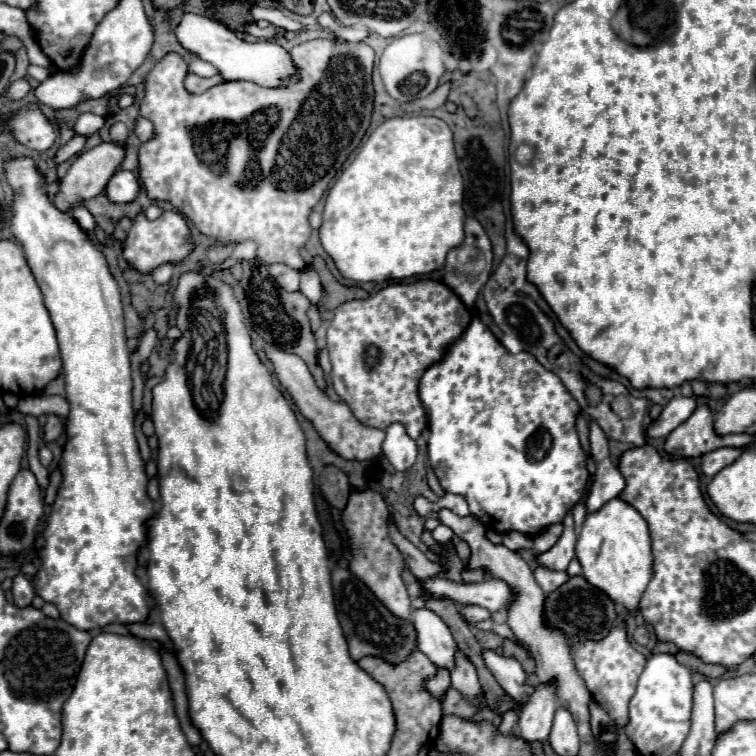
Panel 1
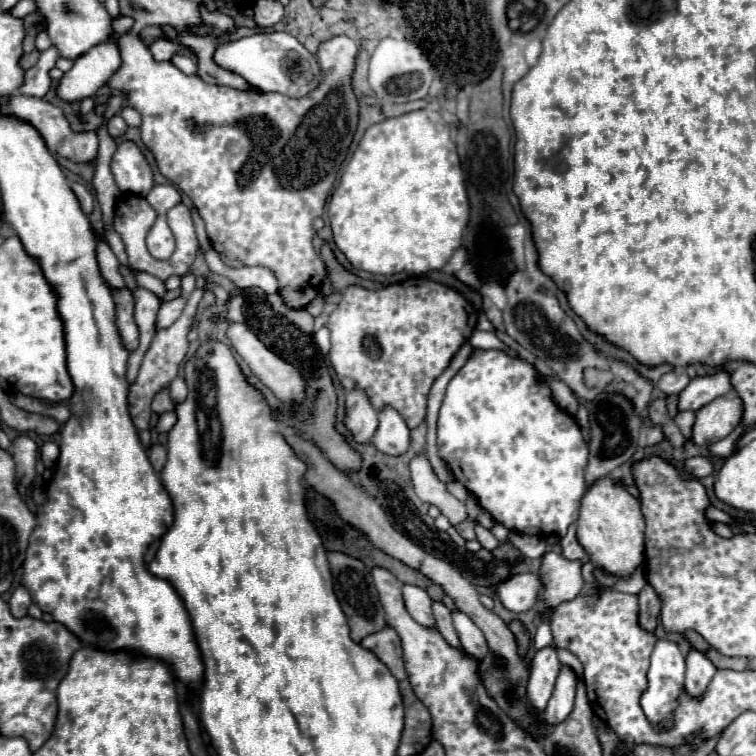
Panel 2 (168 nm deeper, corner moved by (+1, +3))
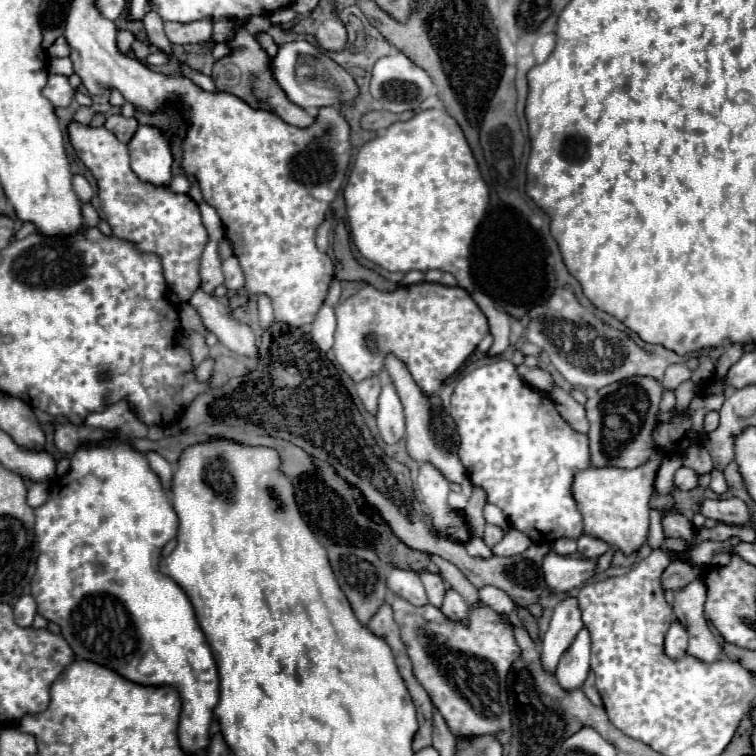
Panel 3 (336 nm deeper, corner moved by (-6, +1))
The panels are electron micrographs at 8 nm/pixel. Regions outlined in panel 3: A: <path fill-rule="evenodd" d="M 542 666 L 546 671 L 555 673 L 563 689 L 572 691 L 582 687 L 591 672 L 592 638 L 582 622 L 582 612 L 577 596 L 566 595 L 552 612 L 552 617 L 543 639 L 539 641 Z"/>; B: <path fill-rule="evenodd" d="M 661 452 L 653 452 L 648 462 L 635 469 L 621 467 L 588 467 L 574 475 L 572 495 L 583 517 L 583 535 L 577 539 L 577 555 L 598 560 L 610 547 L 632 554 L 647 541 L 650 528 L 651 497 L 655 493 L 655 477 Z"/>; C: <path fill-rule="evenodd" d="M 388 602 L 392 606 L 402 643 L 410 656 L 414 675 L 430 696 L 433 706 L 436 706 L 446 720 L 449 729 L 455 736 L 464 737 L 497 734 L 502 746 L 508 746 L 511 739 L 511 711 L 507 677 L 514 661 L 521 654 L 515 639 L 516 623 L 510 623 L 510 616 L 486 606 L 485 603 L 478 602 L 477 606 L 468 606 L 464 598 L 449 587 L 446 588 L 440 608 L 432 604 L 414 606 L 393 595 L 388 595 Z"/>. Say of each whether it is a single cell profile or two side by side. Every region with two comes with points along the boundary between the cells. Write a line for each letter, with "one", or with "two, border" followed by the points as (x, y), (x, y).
A: two, border (584, 626), (561, 653), (553, 671)
B: two, border (583, 534), (601, 538), (611, 546)
C: two, border (469, 606), (468, 616), (465, 621), (450, 618), (443, 614), (440, 608)

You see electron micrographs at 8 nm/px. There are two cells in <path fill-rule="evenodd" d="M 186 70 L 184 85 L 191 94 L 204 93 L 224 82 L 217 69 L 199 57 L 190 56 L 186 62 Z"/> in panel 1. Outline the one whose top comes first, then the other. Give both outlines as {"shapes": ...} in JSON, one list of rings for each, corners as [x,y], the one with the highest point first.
{"shapes":[[[[190,56],[186,62],[186,70],[189,73],[194,73],[200,77],[211,77],[219,74],[216,68],[212,67],[212,64],[204,62],[199,57]]],[[[186,72],[185,75],[185,88],[191,94],[200,94],[206,92],[213,86],[217,86],[218,84],[223,84],[224,78],[222,78],[221,74],[216,74],[211,77],[200,77],[194,73]]]]}

